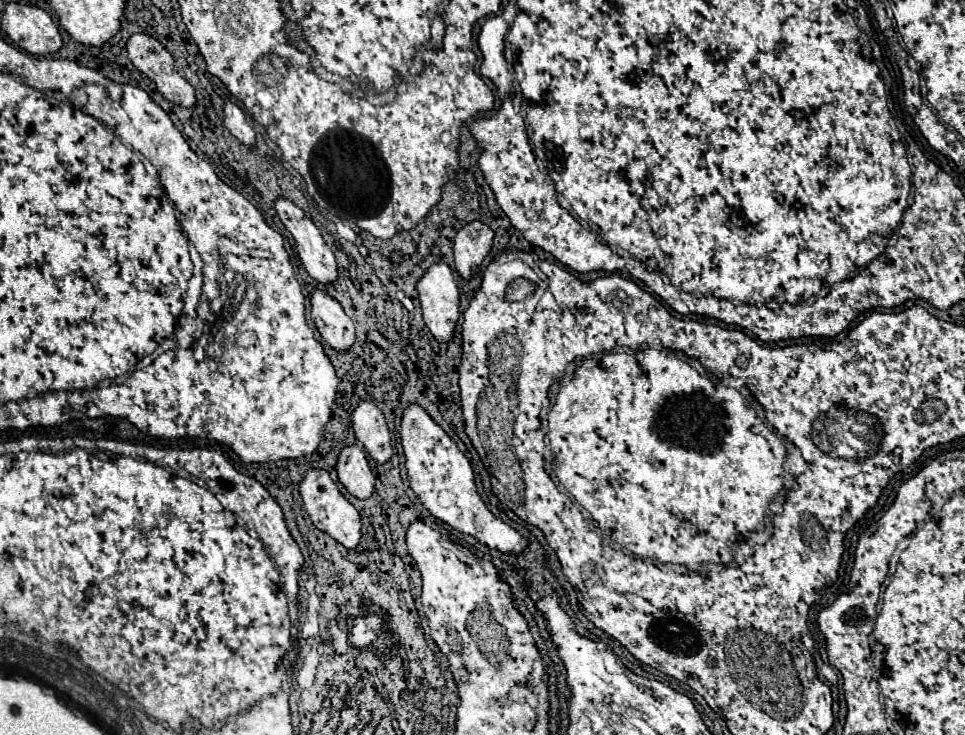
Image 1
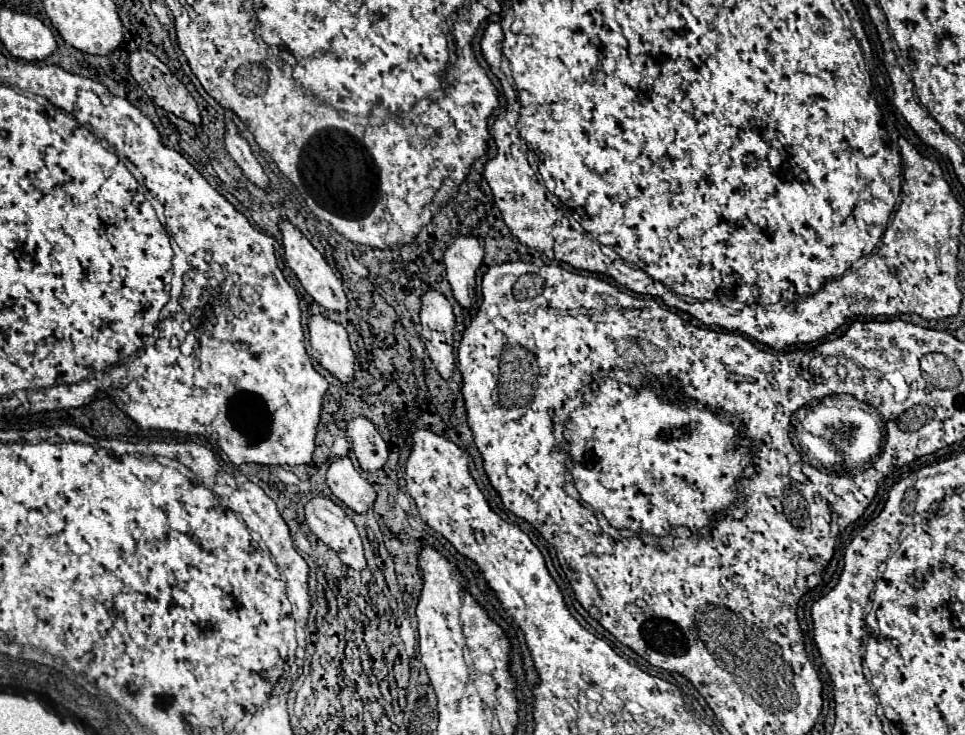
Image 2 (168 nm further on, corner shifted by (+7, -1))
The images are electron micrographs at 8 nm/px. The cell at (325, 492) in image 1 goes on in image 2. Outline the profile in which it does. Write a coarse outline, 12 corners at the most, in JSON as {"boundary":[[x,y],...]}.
{"boundary":[[331,498],[305,504],[309,530],[343,564],[365,566],[353,520]]}

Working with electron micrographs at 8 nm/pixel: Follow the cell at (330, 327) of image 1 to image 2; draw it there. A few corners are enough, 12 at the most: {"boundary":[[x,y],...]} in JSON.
{"boundary":[[323,314],[309,320],[313,358],[343,384],[353,380],[347,330]]}

